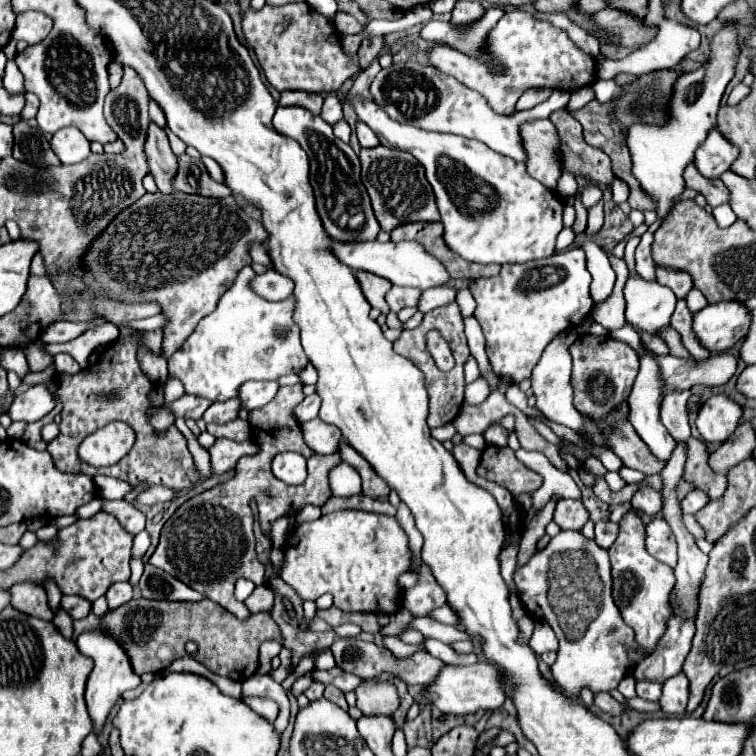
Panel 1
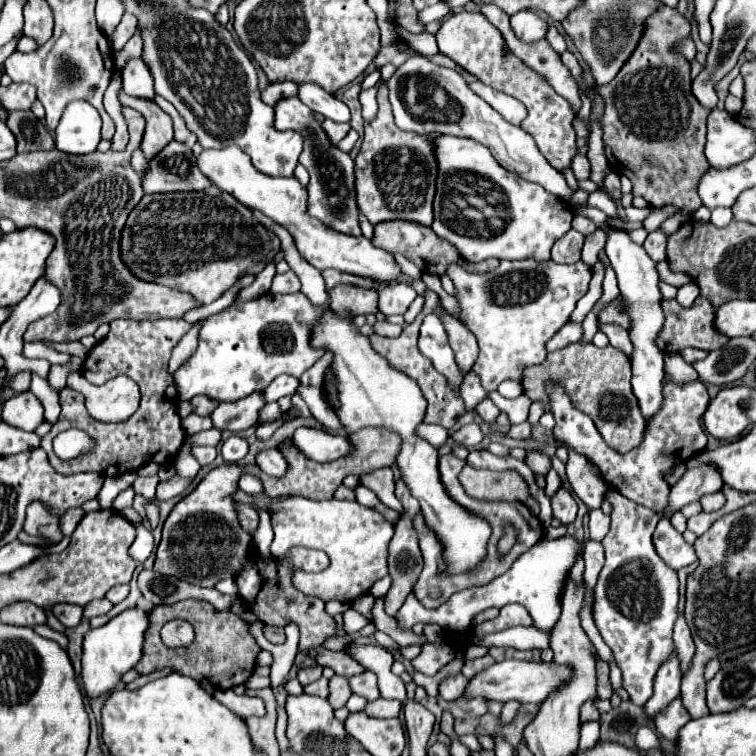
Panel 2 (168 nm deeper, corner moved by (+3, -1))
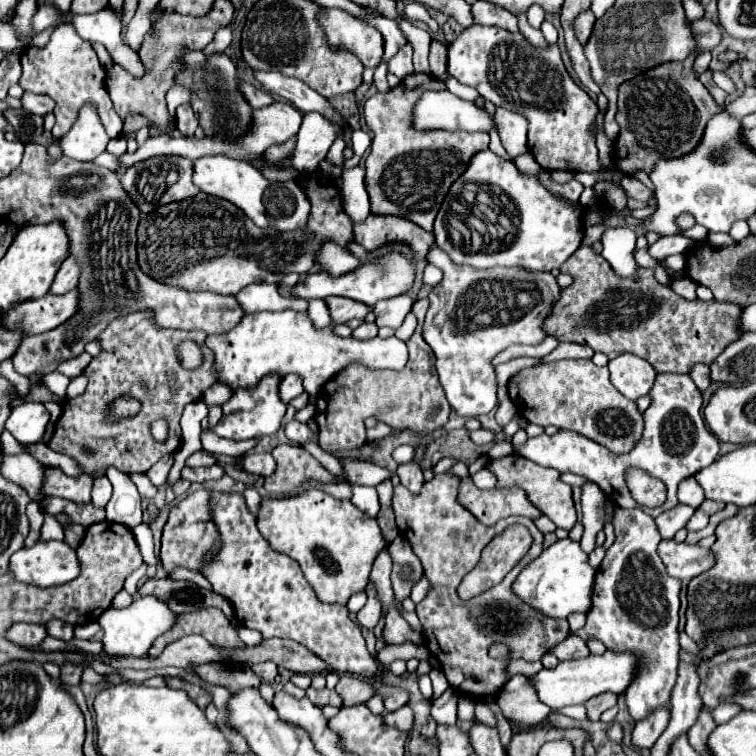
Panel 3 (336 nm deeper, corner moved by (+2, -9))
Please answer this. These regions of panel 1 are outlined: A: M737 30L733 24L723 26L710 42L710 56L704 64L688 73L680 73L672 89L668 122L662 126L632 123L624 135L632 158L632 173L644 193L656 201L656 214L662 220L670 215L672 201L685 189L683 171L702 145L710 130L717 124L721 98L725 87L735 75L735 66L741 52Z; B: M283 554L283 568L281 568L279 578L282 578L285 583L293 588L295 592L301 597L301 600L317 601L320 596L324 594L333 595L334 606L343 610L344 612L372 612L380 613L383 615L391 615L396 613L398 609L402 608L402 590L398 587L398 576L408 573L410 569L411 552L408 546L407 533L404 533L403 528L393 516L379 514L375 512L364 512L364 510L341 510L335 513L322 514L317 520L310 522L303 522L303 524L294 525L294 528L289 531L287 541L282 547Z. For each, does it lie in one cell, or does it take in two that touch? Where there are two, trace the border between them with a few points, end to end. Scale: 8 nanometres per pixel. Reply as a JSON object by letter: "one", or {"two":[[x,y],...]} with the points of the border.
{"A":"one","B":"one"}

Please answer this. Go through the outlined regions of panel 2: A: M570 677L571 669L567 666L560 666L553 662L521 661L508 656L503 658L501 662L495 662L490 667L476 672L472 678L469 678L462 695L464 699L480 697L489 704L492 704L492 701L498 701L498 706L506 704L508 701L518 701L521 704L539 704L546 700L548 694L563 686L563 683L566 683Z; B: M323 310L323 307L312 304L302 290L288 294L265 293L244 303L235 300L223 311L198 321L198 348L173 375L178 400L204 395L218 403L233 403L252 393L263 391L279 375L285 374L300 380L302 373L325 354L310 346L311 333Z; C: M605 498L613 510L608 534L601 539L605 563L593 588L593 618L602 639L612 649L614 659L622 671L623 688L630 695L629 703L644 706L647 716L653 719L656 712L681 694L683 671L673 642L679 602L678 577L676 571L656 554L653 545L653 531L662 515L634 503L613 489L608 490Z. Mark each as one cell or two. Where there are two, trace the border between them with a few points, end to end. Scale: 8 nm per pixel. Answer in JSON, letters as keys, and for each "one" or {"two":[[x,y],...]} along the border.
{"A":"one","B":"one","C":{"two":[[674,652],[659,665],[654,673],[652,694],[645,703],[645,706]]}}

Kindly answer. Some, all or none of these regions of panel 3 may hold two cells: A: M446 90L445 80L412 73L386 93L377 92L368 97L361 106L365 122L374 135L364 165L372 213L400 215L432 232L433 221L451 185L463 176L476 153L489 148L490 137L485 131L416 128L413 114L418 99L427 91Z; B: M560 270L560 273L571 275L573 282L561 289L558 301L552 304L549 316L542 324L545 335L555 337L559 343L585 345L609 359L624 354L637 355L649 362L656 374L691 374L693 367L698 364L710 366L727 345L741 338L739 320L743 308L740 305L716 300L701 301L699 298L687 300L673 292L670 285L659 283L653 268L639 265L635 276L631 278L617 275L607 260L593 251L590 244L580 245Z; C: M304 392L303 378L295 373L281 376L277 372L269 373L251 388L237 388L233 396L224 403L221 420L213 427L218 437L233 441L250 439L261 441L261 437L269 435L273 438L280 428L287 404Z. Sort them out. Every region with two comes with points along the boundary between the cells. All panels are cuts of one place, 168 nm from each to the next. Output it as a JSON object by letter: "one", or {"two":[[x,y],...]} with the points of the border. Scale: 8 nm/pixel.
{"A":"one","B":"one","C":{"two":[[284,376],[280,380],[278,392],[280,398],[286,404]]}}

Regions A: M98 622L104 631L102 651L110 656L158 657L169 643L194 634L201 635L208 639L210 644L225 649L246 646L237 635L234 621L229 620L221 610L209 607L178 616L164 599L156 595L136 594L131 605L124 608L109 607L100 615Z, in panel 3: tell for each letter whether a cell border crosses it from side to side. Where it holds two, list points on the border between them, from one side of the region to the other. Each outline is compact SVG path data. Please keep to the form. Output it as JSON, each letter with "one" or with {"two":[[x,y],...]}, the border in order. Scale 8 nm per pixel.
{"A":{"two":[[177,615],[176,620],[168,630],[148,648],[148,655]]}}

